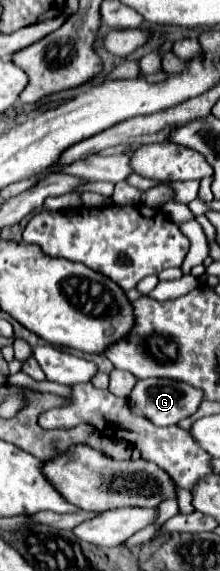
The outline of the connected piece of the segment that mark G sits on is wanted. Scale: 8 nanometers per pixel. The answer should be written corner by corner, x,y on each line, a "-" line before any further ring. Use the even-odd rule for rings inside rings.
160,378
138,380
136,386
132,388
130,398
128,398
130,412
134,416
148,418
156,426
178,424
180,420
196,414
200,402
202,402
202,392
198,392
196,388
190,388
190,384
182,384
182,382
174,382
174,380
164,380
164,378
162,380

